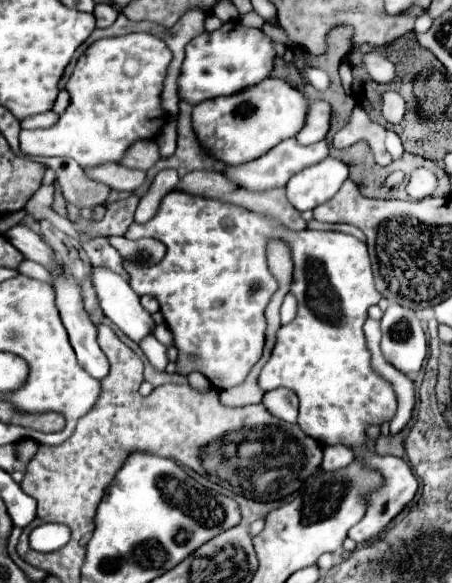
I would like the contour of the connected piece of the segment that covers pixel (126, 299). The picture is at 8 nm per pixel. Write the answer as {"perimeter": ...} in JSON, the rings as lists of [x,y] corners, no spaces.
{"perimeter":[[[93,267],[93,285],[103,313],[135,343],[153,333],[153,317],[139,303],[139,295],[129,283],[103,267]]]}

